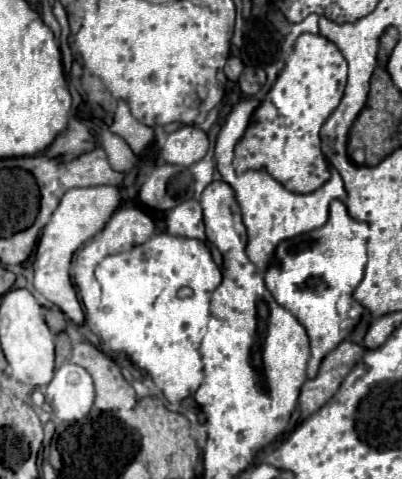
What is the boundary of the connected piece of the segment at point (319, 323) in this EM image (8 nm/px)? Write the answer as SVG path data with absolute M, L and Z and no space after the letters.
M333 206L333 212L317 230L281 242L277 248L279 268L267 272L265 284L273 298L285 306L307 330L311 340L311 358L307 366L307 378L315 378L321 360L345 338L341 336L341 314L337 312L337 302L341 296L351 296L353 290L365 278L367 266L367 242L369 226L357 222L345 214L345 206Z

